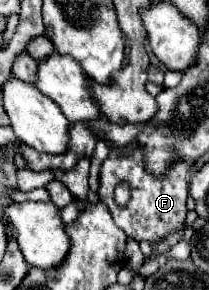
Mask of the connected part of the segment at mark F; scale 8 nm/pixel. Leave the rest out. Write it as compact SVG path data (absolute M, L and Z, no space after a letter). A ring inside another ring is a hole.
M141 146L135 148L135 152L131 156L119 156L119 154L113 152L113 154L109 154L109 158L101 166L99 196L109 206L115 224L121 230L125 230L127 236L137 238L139 242L141 240L159 242L165 236L173 234L177 230L179 222L183 224L183 220L185 220L185 212L187 212L185 202L187 202L187 196L189 196L189 188L187 188L189 168L191 168L191 164L179 160L179 162L175 162L171 166L169 176L157 178L157 176L145 172L145 166L143 166L143 148ZM121 182L127 182L131 186L131 198L125 204L125 208L119 208L115 204L115 200L113 200L115 186L121 184Z

